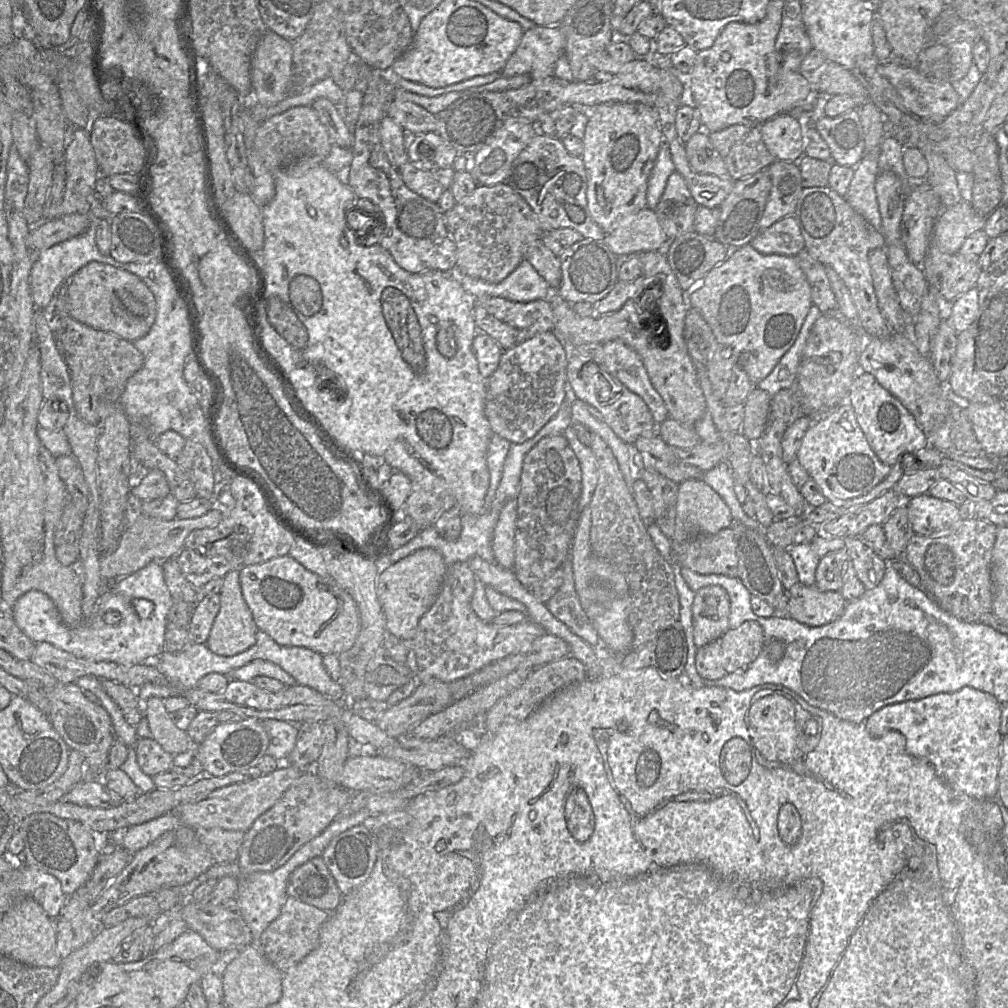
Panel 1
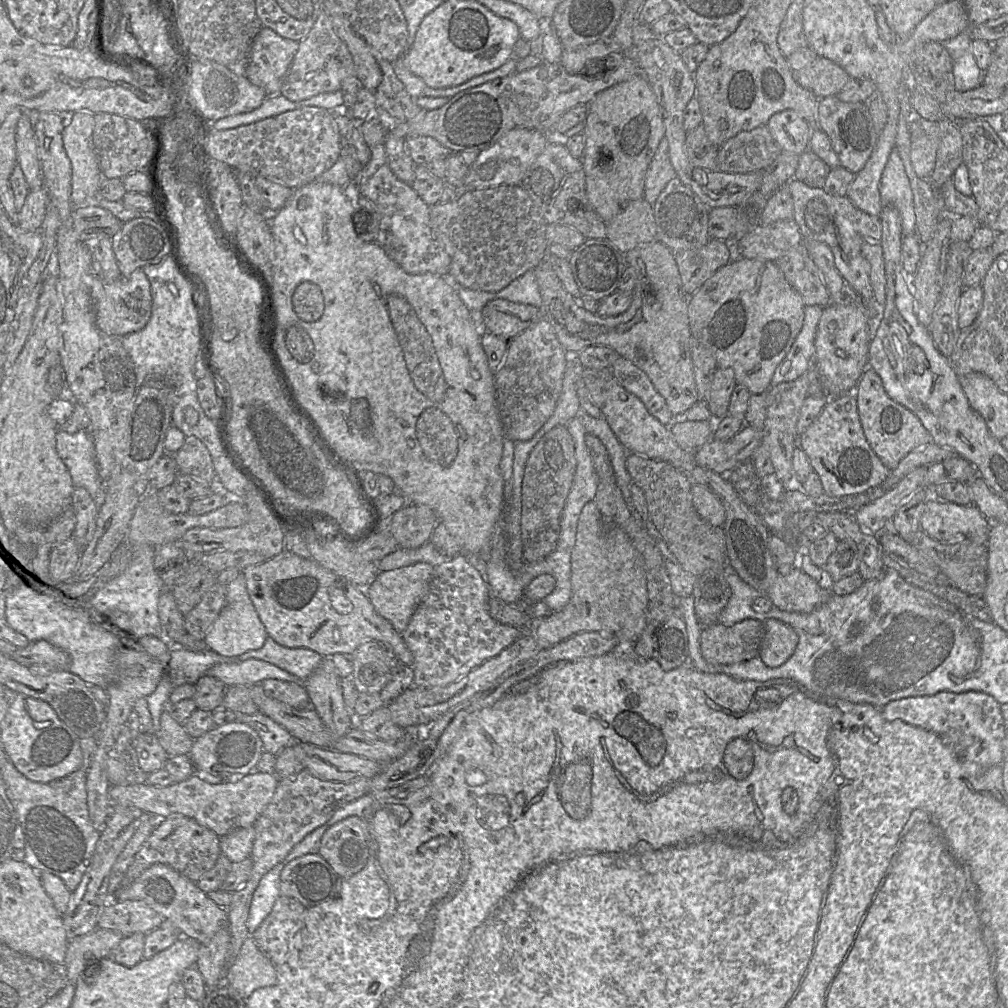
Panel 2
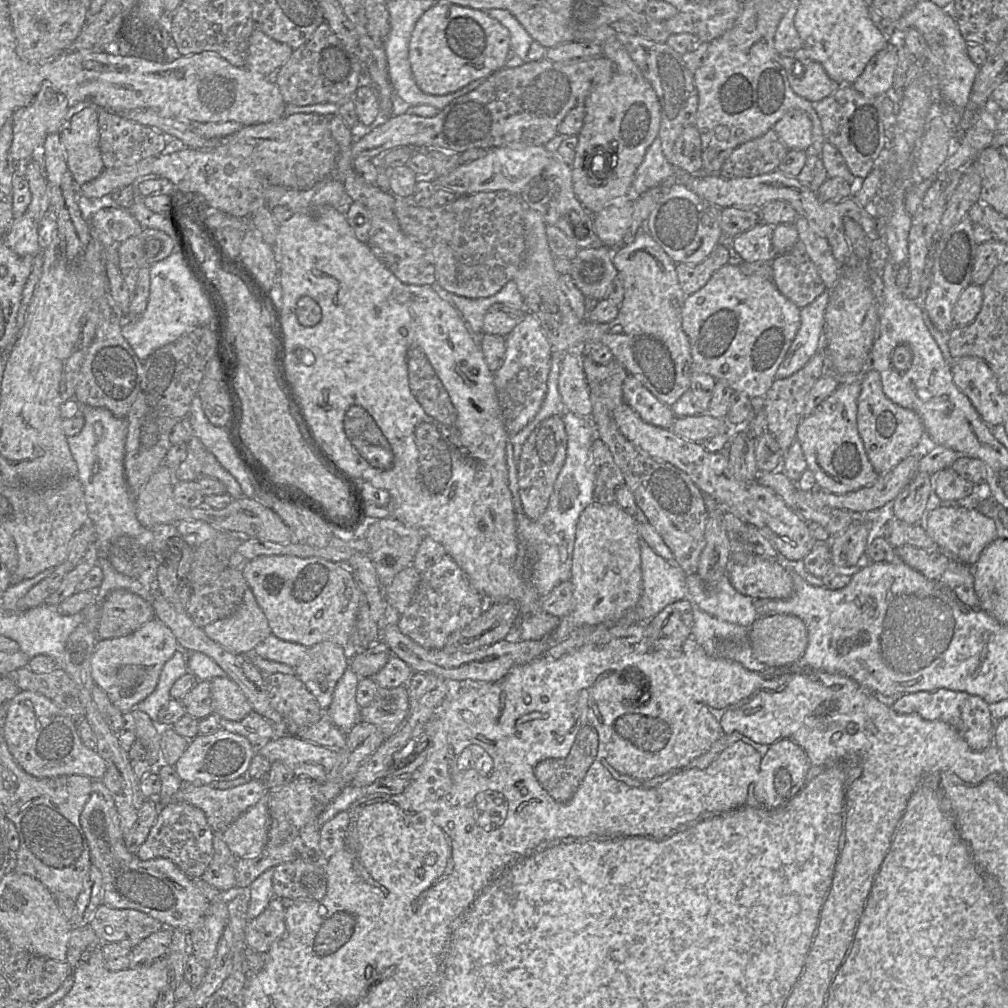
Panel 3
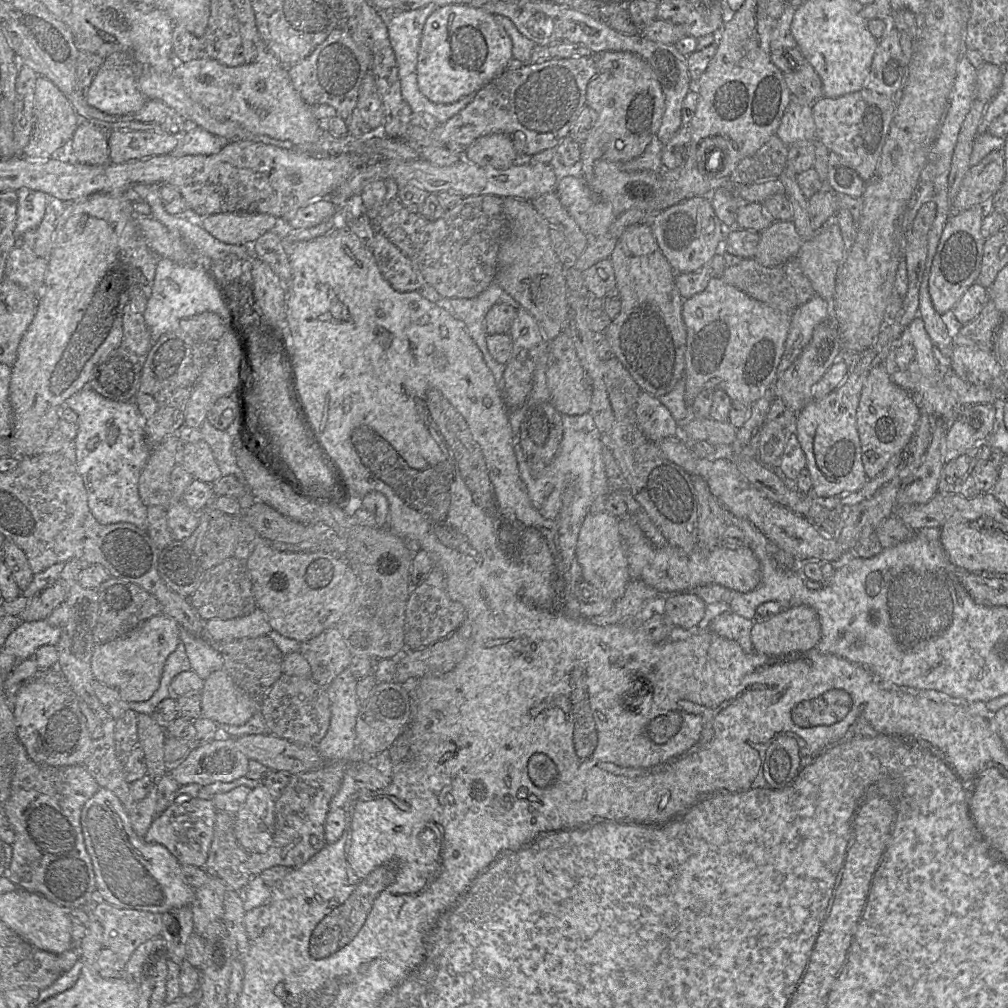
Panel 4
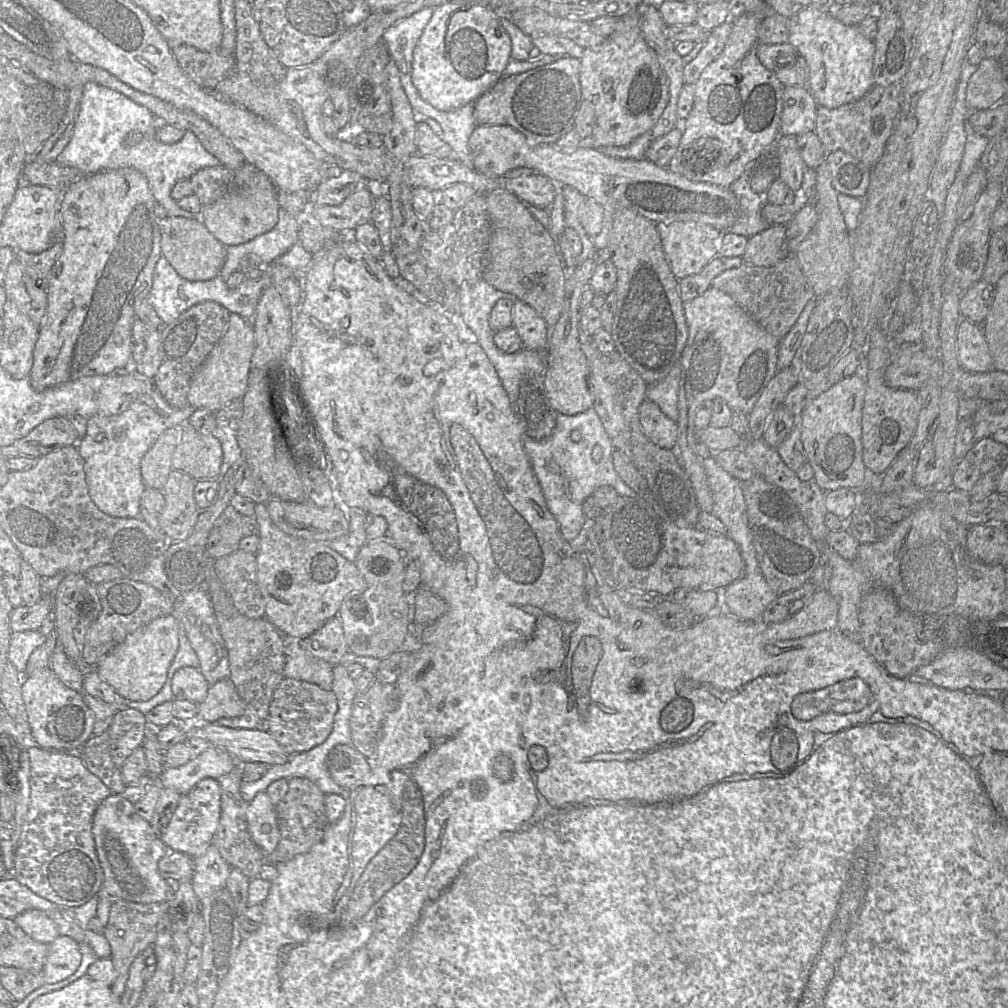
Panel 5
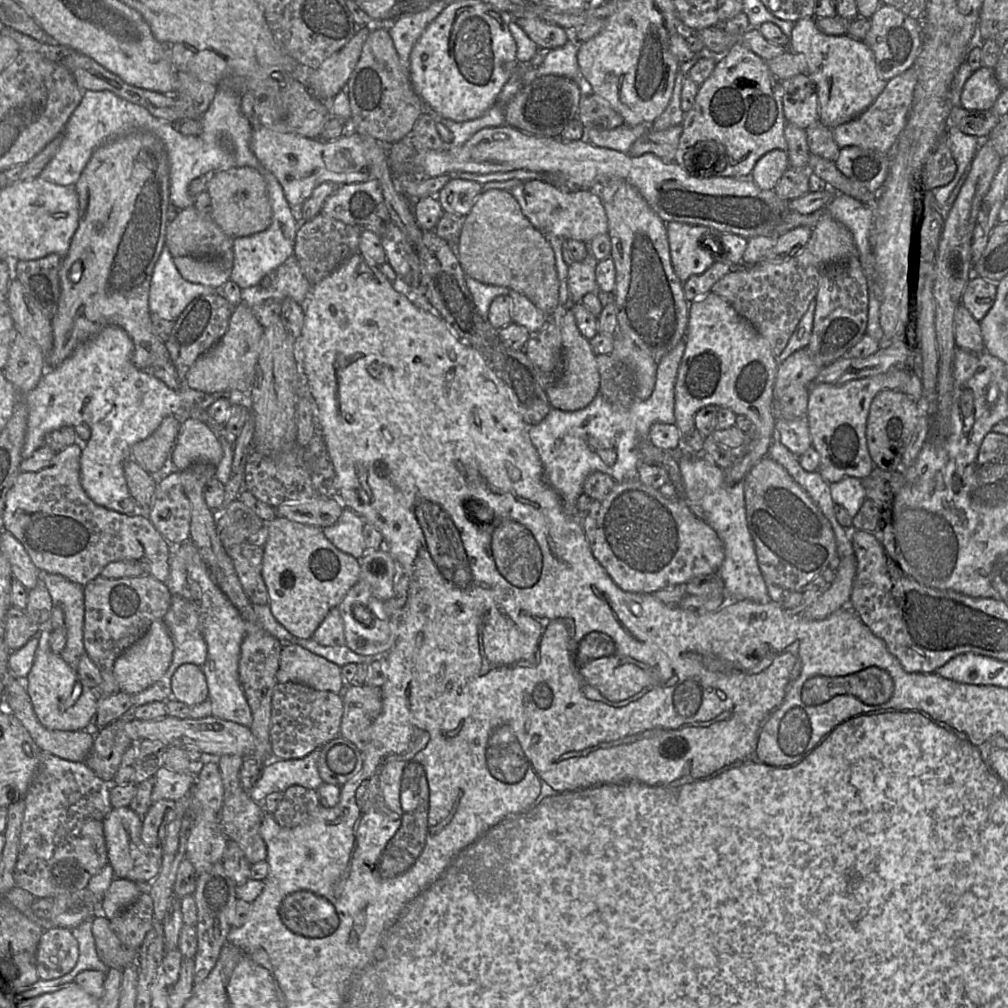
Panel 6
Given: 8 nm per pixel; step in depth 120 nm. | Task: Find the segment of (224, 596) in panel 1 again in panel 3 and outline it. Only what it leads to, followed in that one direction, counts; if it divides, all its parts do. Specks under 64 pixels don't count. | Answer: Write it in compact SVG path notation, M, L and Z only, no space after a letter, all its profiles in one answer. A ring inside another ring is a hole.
M250 587L235 613L206 625L203 630L211 640L239 655L250 654L271 634L267 618Z

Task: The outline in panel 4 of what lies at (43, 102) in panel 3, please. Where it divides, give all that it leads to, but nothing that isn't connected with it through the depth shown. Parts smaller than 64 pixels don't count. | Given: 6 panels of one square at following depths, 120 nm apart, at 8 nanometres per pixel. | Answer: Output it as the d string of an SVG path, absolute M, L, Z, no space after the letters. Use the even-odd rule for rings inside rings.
M40 75L35 84L34 116L35 123L30 141L20 155L27 159L48 159L55 156L60 146L70 142L79 124L79 116L67 97L52 81Z

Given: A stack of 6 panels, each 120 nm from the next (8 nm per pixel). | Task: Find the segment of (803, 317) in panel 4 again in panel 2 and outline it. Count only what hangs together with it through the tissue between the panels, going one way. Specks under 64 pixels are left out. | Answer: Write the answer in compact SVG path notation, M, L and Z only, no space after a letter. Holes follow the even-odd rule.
M819 305L805 306L802 329L789 352L777 366L771 386L793 381L814 367L816 330L823 308Z

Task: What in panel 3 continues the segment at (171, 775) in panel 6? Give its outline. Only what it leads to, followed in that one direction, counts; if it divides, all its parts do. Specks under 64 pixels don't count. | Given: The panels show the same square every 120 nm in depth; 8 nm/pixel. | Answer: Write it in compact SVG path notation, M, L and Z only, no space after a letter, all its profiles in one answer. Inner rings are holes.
M219 729L213 734L200 735L189 741L189 745L174 766L184 784L206 784L216 781L234 780L247 775L255 749L244 736Z

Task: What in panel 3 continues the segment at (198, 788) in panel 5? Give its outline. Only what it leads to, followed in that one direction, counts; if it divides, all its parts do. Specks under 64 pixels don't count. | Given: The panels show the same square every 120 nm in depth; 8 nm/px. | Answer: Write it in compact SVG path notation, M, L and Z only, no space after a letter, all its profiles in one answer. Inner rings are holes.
M170 802L165 806L160 806L156 822L151 828L147 839L137 851L136 856L142 861L159 857L169 859L189 878L200 878L213 858L213 834L201 809L185 802Z

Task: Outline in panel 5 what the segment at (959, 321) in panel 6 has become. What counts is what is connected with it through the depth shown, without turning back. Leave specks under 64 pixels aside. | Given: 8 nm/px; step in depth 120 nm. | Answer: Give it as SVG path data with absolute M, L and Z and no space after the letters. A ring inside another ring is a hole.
M961 319L956 332L957 357L963 370L984 373L993 368L993 359L982 328Z

